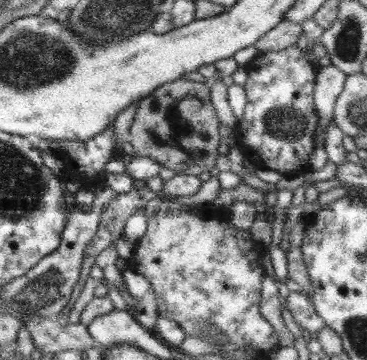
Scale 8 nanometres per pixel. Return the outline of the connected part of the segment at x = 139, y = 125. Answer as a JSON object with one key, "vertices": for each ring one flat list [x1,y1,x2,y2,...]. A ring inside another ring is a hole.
{"vertices":[[181,77,179,79,176,79,175,81,160,85,151,94,145,96,140,101,137,107,137,111,135,113,133,123,129,129,129,135,130,135,129,143,135,149,135,156,147,157,153,160,157,160,157,163,160,163,161,168,173,170,176,173,176,175,183,174,183,175,199,176,202,173,211,172,211,170,216,165,216,160,218,159,217,149,219,149,219,146,222,143,222,139,219,135,220,122,210,99,210,88,208,84,209,82,197,82,193,80,188,80,185,77]]}

